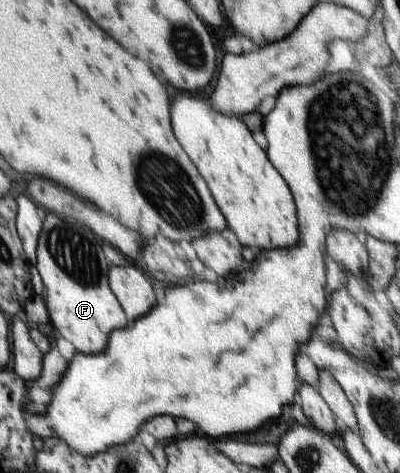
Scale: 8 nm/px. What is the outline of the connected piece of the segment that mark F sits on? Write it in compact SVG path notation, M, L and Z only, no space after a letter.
M50 211L41 231L37 267L44 280L50 322L85 354L103 353L110 345L113 331L133 325L112 288L112 264L105 253L105 242L101 237L97 239L97 233L85 223L78 224Z

